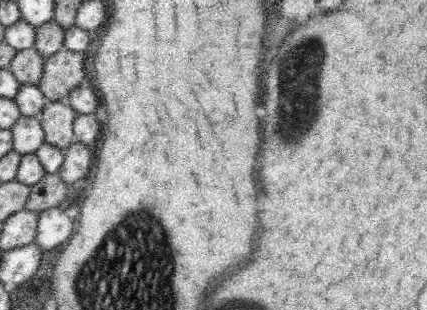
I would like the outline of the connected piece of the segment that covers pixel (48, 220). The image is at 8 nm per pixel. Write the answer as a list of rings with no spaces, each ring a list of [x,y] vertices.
[[[59,207],[48,208],[38,215],[34,242],[41,251],[63,244],[74,233],[73,220]]]

